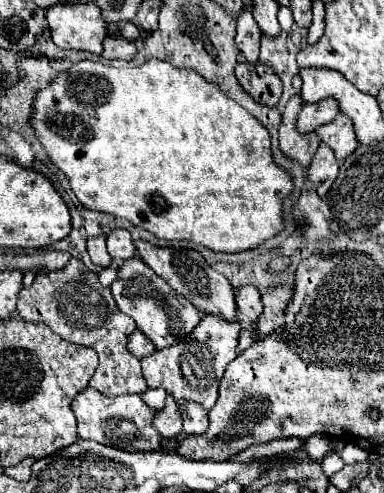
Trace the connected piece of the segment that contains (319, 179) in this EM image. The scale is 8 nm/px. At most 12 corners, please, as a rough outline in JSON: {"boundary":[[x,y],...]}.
{"boundary":[[321,144],[313,156],[309,178],[325,196],[337,178],[339,162]]}

